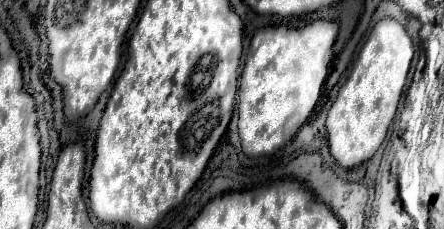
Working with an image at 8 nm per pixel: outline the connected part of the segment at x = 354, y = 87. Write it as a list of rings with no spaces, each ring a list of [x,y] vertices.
[[[381,19],[359,51],[353,69],[347,81],[341,85],[339,95],[327,115],[329,151],[341,167],[357,167],[363,161],[369,161],[385,141],[387,129],[397,113],[397,105],[403,95],[411,59],[413,41],[407,35],[405,27],[395,19]]]

